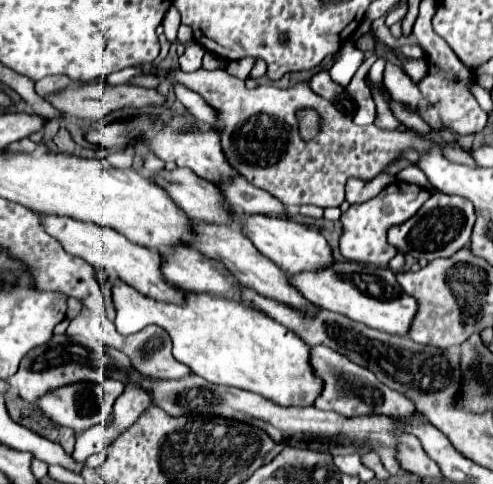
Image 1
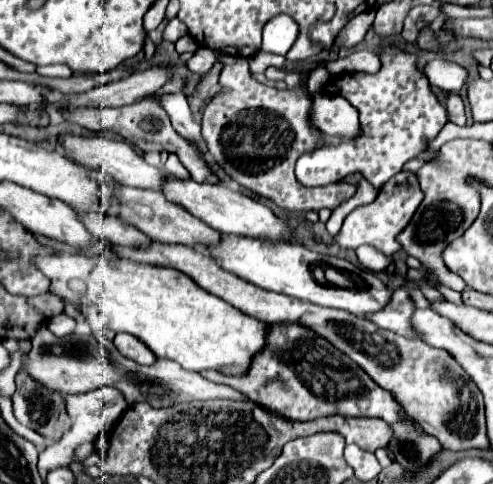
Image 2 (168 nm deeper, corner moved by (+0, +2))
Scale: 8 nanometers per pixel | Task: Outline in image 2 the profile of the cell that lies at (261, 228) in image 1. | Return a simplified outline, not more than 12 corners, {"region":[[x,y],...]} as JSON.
{"region":[[166,176],[162,194],[210,228],[288,240],[272,210],[228,184]]}

